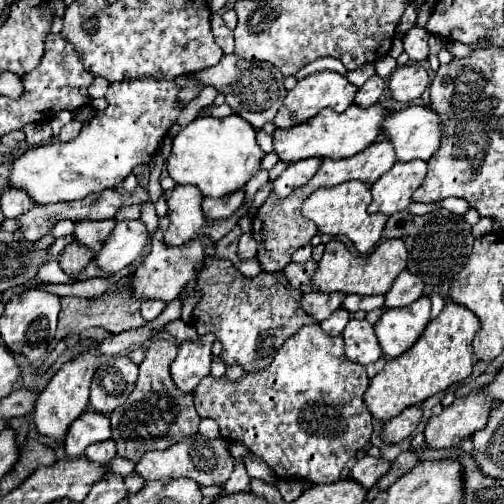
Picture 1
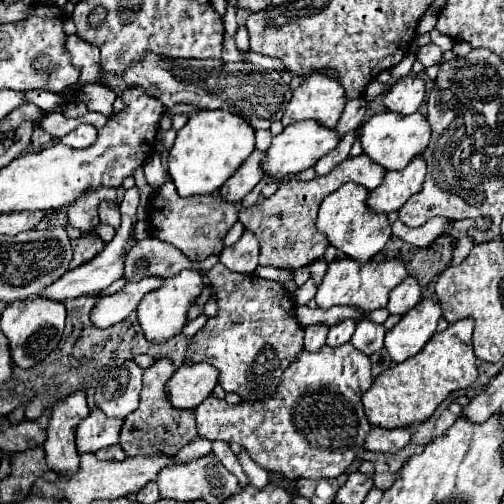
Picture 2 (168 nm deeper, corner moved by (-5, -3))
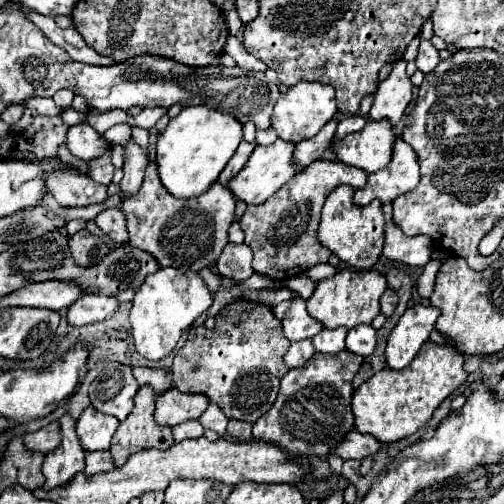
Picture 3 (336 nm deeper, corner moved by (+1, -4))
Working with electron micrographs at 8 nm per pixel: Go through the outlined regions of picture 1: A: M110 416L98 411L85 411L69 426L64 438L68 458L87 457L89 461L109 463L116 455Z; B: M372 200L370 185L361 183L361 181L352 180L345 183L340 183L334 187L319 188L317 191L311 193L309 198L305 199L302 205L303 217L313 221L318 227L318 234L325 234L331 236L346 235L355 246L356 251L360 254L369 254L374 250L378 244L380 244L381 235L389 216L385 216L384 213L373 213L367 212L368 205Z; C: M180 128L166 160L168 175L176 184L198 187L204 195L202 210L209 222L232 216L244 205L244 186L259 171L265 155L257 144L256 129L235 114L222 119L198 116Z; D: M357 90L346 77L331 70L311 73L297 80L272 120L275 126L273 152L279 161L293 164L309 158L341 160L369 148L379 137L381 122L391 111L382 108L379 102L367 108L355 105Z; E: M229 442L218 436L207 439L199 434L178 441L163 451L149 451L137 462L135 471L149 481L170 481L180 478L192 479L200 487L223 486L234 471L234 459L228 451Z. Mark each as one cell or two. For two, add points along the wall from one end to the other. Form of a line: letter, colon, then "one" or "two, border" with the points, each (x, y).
A: two, border (111, 438), (93, 442), (84, 451), (84, 455)
B: one
C: two, border (243, 188), (238, 188), (227, 195), (204, 197)
D: two, border (353, 104), (342, 111), (325, 107), (315, 116), (292, 127), (275, 128)
E: one

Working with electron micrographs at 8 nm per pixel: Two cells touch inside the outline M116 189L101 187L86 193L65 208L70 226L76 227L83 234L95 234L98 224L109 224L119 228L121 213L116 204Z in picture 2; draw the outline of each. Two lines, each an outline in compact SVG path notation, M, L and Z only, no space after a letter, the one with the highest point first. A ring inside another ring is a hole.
M101 187L69 204L65 212L70 226L76 227L83 234L95 234L101 223L97 212L99 202L104 199L116 200L116 193L114 188Z
M104 199L98 204L97 212L102 224L109 224L112 228L119 228L121 223L121 213L119 204L115 200Z

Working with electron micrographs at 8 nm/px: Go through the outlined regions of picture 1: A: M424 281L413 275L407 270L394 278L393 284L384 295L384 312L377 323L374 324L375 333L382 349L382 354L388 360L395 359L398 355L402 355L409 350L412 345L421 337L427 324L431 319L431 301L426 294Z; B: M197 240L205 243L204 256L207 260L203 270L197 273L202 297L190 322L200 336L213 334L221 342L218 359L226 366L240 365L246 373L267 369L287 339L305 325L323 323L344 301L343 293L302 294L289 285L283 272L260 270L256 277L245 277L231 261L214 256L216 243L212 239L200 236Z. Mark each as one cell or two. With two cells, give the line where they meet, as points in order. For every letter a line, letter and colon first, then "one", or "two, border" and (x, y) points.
A: two, border (426, 294), (419, 296), (406, 306), (385, 308)
B: two, border (302, 294), (300, 296), (300, 305), (314, 321)

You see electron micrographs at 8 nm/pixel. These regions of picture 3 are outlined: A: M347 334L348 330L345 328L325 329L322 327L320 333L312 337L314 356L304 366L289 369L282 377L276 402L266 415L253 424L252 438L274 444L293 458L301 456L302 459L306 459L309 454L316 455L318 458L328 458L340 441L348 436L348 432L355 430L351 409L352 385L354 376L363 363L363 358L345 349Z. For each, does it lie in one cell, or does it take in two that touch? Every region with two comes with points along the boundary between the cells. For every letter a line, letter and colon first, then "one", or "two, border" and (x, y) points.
A: two, border (344, 348), (334, 353), (315, 352)

